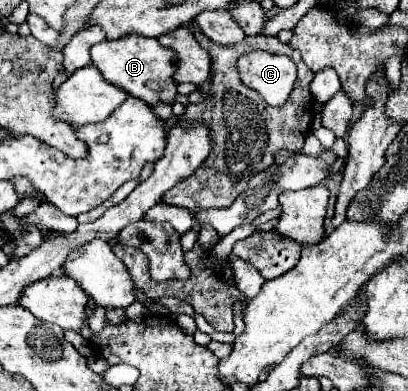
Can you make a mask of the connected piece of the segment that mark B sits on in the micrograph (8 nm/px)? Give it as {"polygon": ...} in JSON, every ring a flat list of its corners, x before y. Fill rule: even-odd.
{"polygon":[[130,34,120,40,104,40,90,48,90,56,92,64,102,72,102,76,110,84,126,90,130,96,136,96,150,106,154,106,158,100,174,104,176,84,172,80,172,74,176,70,176,56,156,38,142,38,138,34]]}

